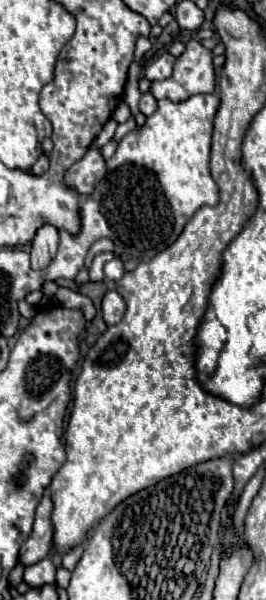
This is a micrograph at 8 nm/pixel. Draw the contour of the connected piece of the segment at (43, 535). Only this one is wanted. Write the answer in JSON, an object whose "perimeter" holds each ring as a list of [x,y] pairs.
{"perimeter":[[[46,491],[36,509],[32,533],[20,547],[20,563],[32,565],[32,563],[48,557],[52,539],[54,539],[54,527],[52,527],[50,515],[52,515],[52,499],[50,499],[50,493]]]}

